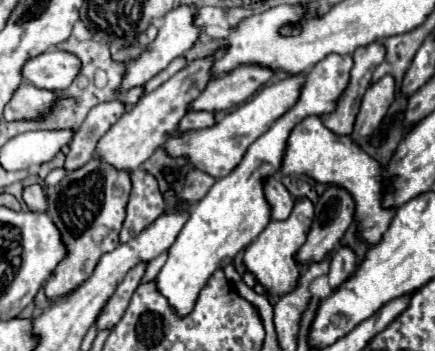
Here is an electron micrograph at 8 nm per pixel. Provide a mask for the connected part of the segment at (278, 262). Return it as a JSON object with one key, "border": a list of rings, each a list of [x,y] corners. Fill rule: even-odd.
{"border":[[[298,198],[288,220],[284,220],[284,222],[272,220],[264,228],[264,232],[258,236],[258,240],[254,240],[244,250],[244,264],[247,271],[242,275],[242,279],[248,286],[253,286],[254,278],[256,278],[266,288],[266,292],[274,294],[274,296],[286,296],[288,292],[292,292],[296,288],[298,278],[304,270],[302,264],[298,264],[298,260],[296,260],[296,252],[300,250],[300,244],[304,244],[304,240],[306,240],[308,228],[312,224],[312,216],[314,216],[312,202],[306,198]]]}

